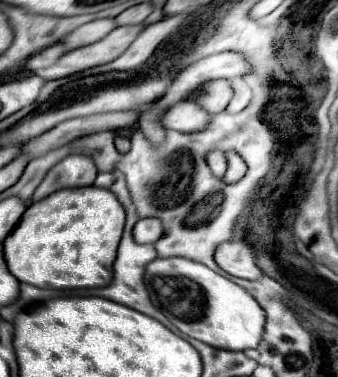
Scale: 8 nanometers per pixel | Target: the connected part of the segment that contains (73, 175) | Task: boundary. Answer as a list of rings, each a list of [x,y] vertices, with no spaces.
[[[66,156],[58,162],[46,178],[36,188],[32,202],[40,202],[42,198],[62,190],[62,188],[78,188],[78,186],[92,186],[96,180],[96,166],[88,156]]]

